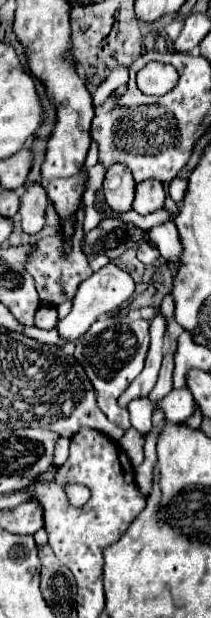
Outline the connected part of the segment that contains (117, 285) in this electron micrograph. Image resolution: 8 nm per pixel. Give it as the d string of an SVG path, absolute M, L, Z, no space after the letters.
M108 263L108 265L102 267L100 271L92 273L92 277L88 277L86 281L82 281L82 285L78 287L78 291L76 291L76 295L74 295L72 311L70 311L64 319L58 321L58 331L60 331L60 335L68 341L64 347L61 347L62 351L64 351L66 355L73 355L75 350L74 343L78 337L84 335L84 333L90 329L90 325L92 325L100 315L106 315L106 313L114 311L120 303L124 303L126 299L130 299L132 293L134 293L134 281L132 281L132 277L130 277L126 271L122 271L120 267L116 267L114 263Z

